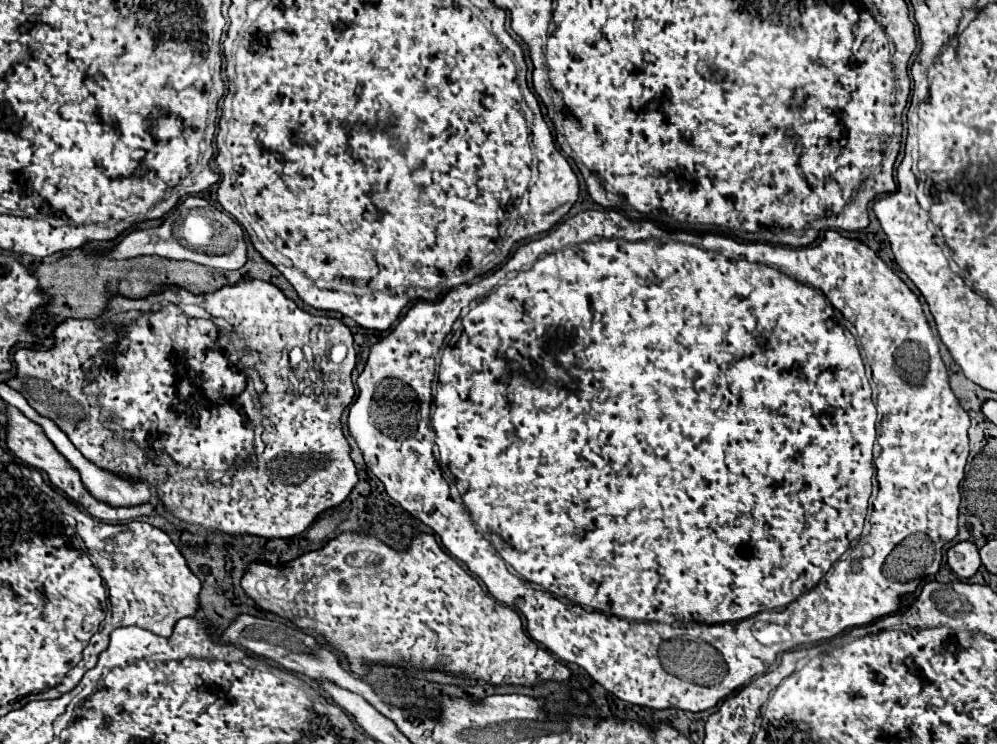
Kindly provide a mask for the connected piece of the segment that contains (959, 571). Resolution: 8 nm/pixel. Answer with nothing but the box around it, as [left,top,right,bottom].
[948,542,980,578]

